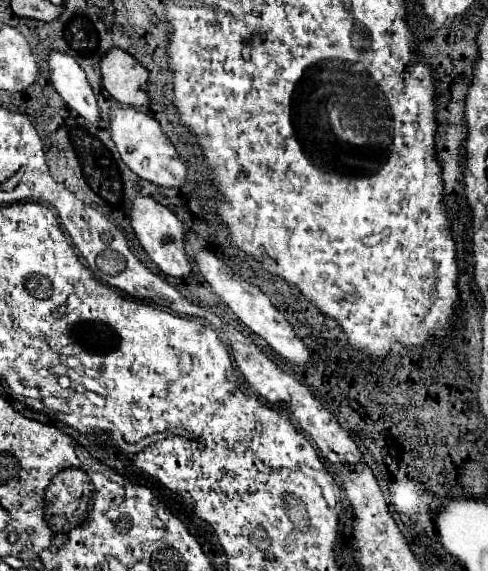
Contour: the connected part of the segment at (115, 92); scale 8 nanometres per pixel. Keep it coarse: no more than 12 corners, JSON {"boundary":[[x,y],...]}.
{"boundary":[[125,50],[101,62],[105,90],[123,106],[149,106],[149,70]]}

